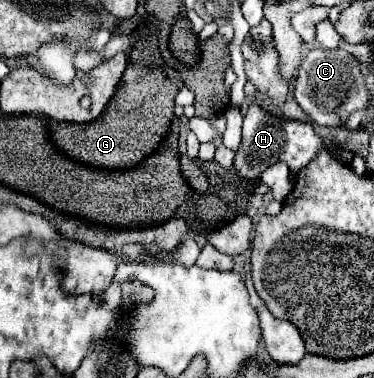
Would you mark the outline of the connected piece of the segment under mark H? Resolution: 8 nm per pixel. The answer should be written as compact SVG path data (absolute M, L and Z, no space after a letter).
M253 102L247 110L245 120L243 120L243 140L241 140L241 146L235 154L233 168L245 180L259 180L259 176L267 170L267 166L271 166L271 164L280 160L289 166L293 174L296 174L317 156L317 152L329 152L335 160L339 160L343 164L351 164L351 160L353 160L353 156L345 150L337 152L337 150L327 148L323 144L323 140L313 132L311 124L281 120L277 116L271 116L271 114L263 112L259 108L259 104Z

